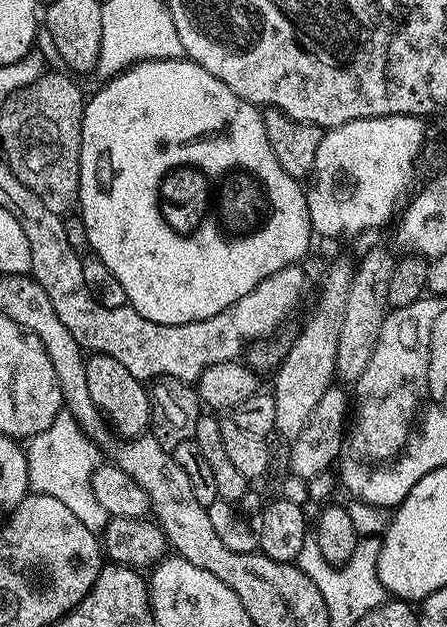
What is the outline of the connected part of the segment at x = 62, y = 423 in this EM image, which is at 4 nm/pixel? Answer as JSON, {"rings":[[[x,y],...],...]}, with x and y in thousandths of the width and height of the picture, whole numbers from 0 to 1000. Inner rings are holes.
{"rings":[[[143,651],[132,657],[132,663],[123,663],[114,683],[63,700],[56,718],[67,783],[96,791],[123,791],[123,797],[134,797],[174,829],[186,829],[186,837],[206,852],[215,853],[224,853],[233,847],[246,823],[239,810],[230,810],[230,804],[221,804],[221,797],[213,797],[213,785],[199,770],[201,751],[197,748],[134,750],[128,745],[128,724],[208,724],[219,722],[219,718],[217,707],[181,687],[181,678],[172,675],[168,663],[159,663]]]}

